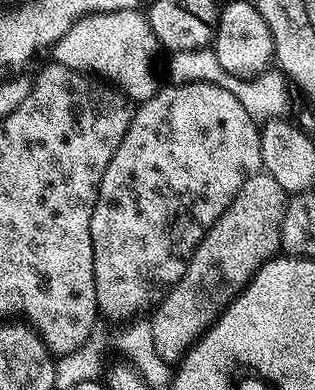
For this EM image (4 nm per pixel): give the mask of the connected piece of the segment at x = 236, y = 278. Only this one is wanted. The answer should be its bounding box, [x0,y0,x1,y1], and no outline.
[149,170,288,366]

